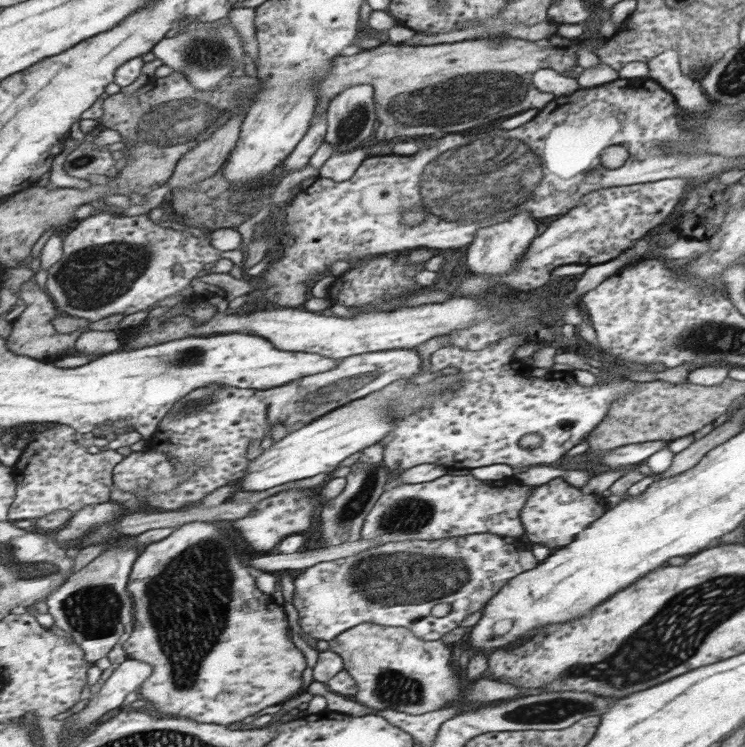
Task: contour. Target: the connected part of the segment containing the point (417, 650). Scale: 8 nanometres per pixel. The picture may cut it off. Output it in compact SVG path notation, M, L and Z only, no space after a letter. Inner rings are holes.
M361 623L327 641L326 650L341 658L342 668L357 684L353 700L361 706L413 716L453 705L461 696L460 673L449 664L449 650L439 639L423 642L408 628Z

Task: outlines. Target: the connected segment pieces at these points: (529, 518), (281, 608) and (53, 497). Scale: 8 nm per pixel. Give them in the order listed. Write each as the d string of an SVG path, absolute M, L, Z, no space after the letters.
M561 477L553 478L545 484L533 487L532 494L524 503L524 508L520 511L520 520L524 525L523 536L530 543L545 545L552 550L564 547L573 540L575 534L600 518L606 508L605 500L597 494L581 494L579 488L565 483Z
M221 521L185 523L167 538L142 548L143 551L134 564L128 582L129 593L134 599L135 613L132 632L124 639L124 644L130 658L147 662L147 664L153 666L153 675L143 681L139 690L143 697L152 702L153 712L157 712L157 708L159 708L165 714L185 716L185 718L193 718L193 720L201 720L201 722L235 724L235 722L241 722L247 716L253 716L253 714L257 714L257 712L261 712L261 710L265 710L273 704L281 704L285 700L301 694L303 692L301 689L303 672L310 662L305 653L296 645L296 641L291 635L296 632L297 628L292 609L282 603L277 595L267 596L267 594L261 592L260 588L257 588L255 574L249 572L251 568L247 565L247 562L243 562L243 558L239 558L233 538L221 526L217 526L215 522Z
M55 425L51 429L42 432L33 432L28 436L30 441L22 452L19 464L13 472L17 472L17 500L9 511L9 519L36 521L51 512L61 509L70 510L71 514L80 511L89 504L101 504L111 501L111 492L114 485L114 468L124 460L123 454L117 454L115 450L87 452L81 447L79 433L76 428L69 425Z

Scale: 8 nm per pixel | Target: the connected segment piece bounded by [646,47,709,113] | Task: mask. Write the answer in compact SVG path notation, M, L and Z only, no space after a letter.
M679 48L665 49L661 54L647 60L647 76L676 96L677 104L689 113L708 111L709 100L702 92L698 79L682 74L678 59Z

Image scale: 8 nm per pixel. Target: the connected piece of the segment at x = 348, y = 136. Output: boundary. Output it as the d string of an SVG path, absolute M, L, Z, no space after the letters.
M369 84L349 86L349 88L345 88L343 92L329 100L326 114L324 115L327 128L323 135L323 141L331 144L333 153L349 152L349 150L360 148L359 143L363 142L371 134L371 125L373 120L376 119L374 108L373 88Z

